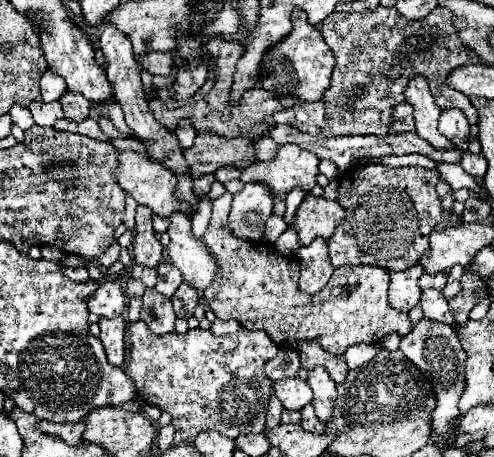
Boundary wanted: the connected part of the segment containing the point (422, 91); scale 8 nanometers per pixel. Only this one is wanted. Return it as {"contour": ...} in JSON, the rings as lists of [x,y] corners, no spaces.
{"contour":[[[422,76],[412,78],[404,92],[406,92],[406,100],[414,108],[416,134],[420,138],[424,138],[426,142],[430,142],[438,150],[442,150],[442,148],[454,148],[454,144],[450,144],[450,140],[446,140],[446,136],[442,136],[438,132],[440,108],[436,106],[434,96],[430,94],[430,88],[428,88],[426,78],[422,78]]]}

